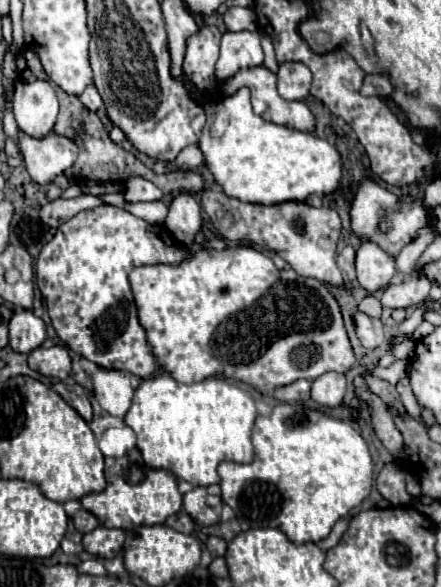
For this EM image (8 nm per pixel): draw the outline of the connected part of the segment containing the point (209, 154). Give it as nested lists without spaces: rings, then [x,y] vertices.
[[[240,89],[236,95],[222,97],[210,105],[206,105],[206,125],[202,129],[198,141],[206,165],[212,171],[216,183],[224,189],[226,195],[236,197],[248,203],[284,203],[288,199],[306,201],[308,195],[328,195],[340,187],[342,181],[342,157],[332,143],[316,137],[314,133],[290,129],[284,125],[276,125],[264,121],[260,115],[252,111],[250,91]]]

